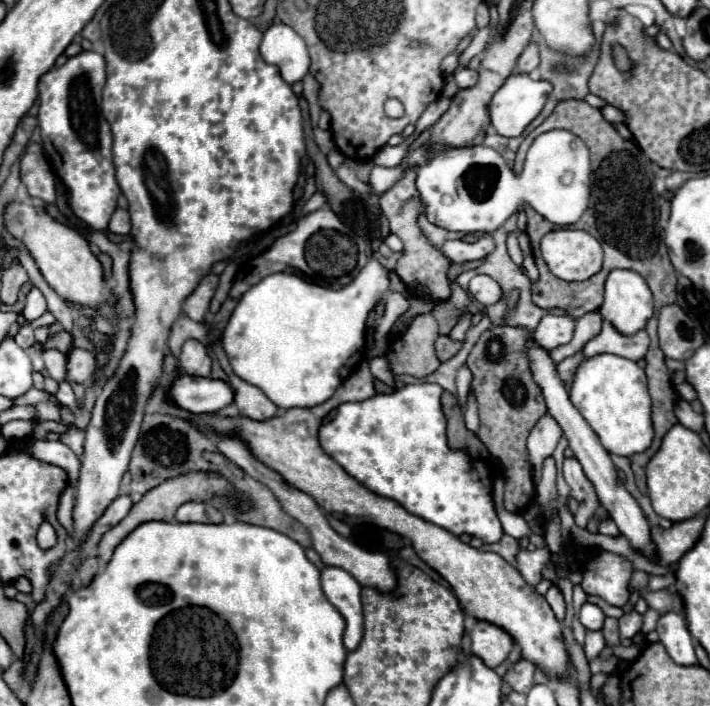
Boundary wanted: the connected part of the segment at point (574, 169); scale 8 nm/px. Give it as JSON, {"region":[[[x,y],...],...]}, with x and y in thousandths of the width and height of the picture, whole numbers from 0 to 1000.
{"region":[[[782,183],[759,191],[744,212],[734,246],[720,242],[711,225],[686,205],[649,211],[613,205],[604,220],[604,228],[587,239],[587,268],[601,293],[599,307],[624,324],[694,330],[737,290],[748,290],[779,319],[807,319],[827,296],[830,214],[804,186]]]}

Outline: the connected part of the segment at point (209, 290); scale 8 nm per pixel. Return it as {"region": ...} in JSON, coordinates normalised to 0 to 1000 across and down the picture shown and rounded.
{"region":[[[294,387],[283,395],[283,401],[277,404],[277,409],[261,424],[258,429],[258,441],[263,443],[266,452],[272,455],[289,455],[292,443],[294,443],[294,429],[300,424],[300,415],[306,409],[306,401],[308,401],[308,392]]]}

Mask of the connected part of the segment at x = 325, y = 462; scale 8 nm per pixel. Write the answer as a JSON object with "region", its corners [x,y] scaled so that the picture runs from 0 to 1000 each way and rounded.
{"region":[[[508,514],[506,523],[483,540],[483,545],[472,554],[472,559],[435,579],[404,579],[396,588],[387,588],[376,596],[356,596],[345,591],[320,591],[308,585],[294,585],[283,599],[272,599],[286,613],[308,613],[308,616],[334,616],[354,642],[373,656],[379,664],[390,667],[404,684],[418,690],[427,698],[435,698],[446,715],[466,727],[472,735],[480,735],[486,741],[520,741],[531,744],[537,749],[554,752],[565,761],[576,761],[582,769],[585,783],[607,803],[613,806],[624,820],[632,823],[638,831],[649,863],[677,880],[689,880],[694,885],[708,888],[714,897],[723,899],[728,914],[734,916],[734,925],[739,933],[759,942],[773,956],[796,956],[801,928],[793,911],[790,882],[782,877],[779,863],[768,851],[765,843],[759,843],[737,817],[734,812],[720,803],[708,789],[700,783],[686,783],[666,778],[663,772],[655,772],[641,761],[638,755],[573,727],[562,712],[554,707],[534,704],[523,698],[517,690],[511,690],[506,681],[500,681],[494,673],[477,661],[449,630],[446,610],[455,596],[455,591],[489,568],[511,568],[528,559],[525,548],[525,531],[520,525],[517,514]]]}

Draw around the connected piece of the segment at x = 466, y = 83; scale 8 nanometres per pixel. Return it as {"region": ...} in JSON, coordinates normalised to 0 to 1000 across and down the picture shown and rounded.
{"region":[[[649,98],[649,101],[644,101],[644,103],[638,106],[638,112],[641,112],[641,118],[644,118],[646,126],[661,126],[661,123],[666,123],[666,120],[672,118],[672,109],[675,109],[675,103],[666,101],[666,98]]]}

